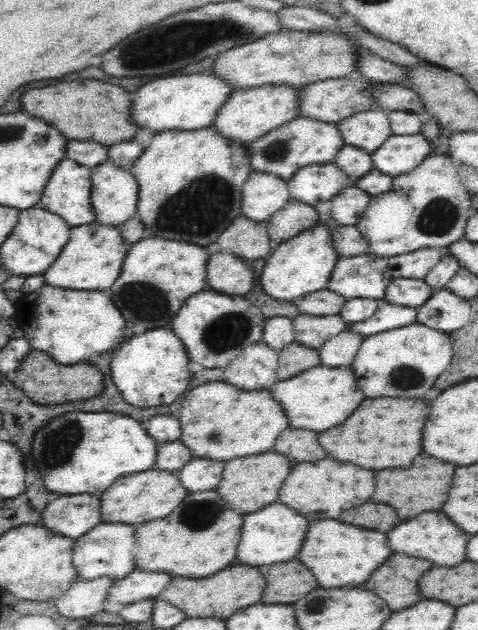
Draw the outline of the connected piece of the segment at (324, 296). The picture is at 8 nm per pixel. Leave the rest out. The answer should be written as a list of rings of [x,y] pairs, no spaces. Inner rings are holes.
[[[320,289],[305,294],[294,300],[298,311],[302,314],[330,316],[338,315],[346,300],[342,295],[328,289]]]

